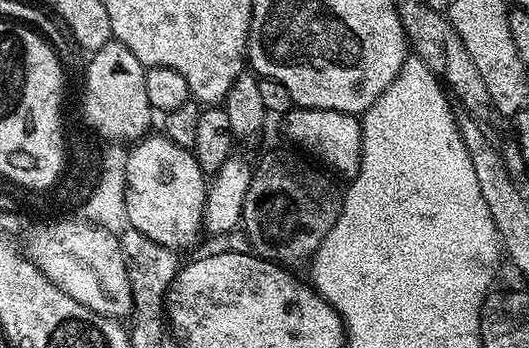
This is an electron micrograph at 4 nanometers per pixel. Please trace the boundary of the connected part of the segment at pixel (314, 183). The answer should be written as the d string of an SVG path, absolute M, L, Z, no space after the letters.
M278 149L268 154L258 169L256 165L243 201L241 218L251 250L265 261L273 261L283 267L309 262L324 235L332 231L342 210L342 197L325 177L327 174L317 173L309 160L294 153Z

